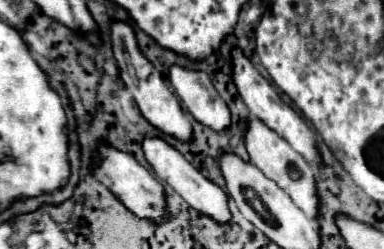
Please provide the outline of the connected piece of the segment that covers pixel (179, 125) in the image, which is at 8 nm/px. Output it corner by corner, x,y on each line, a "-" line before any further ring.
114,22
112,24
112,48
114,48
114,56
118,60
120,66
120,80
124,82
124,86
130,90
136,106
140,108
142,116
162,134
172,136
180,142
190,142
194,138
194,130
192,124
188,122
178,98
170,92
170,88
164,84
160,72
142,56
136,38
134,38
134,30
130,24
124,22

